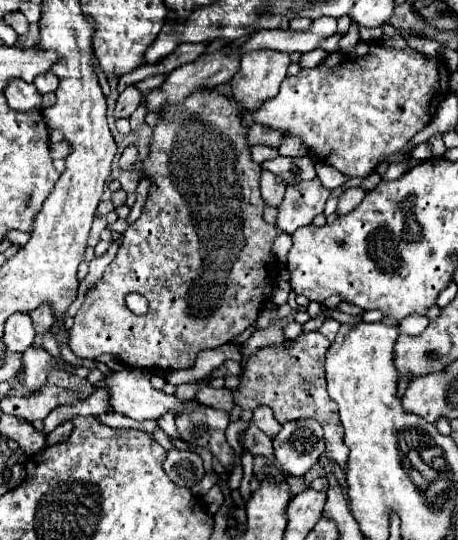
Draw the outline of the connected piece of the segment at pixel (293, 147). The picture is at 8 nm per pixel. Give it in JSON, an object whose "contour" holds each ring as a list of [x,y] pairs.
{"contour":[[[288,135],[285,136],[278,153],[281,156],[298,157],[303,154],[302,147],[303,143],[299,138]]]}

